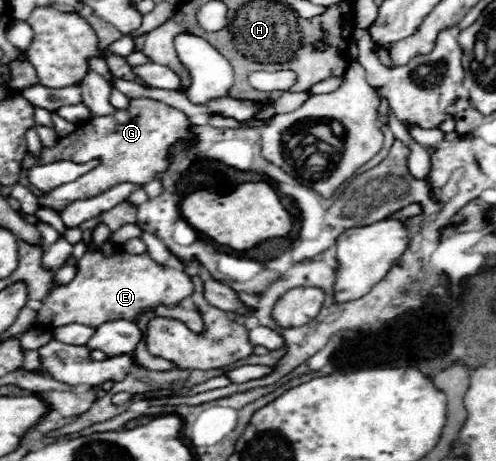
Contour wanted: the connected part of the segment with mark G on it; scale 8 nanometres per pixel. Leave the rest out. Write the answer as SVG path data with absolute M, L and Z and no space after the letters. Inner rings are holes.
M132 99L130 107L126 111L116 111L112 117L94 117L94 119L78 125L72 135L58 139L58 143L54 147L42 149L40 159L26 155L24 165L22 165L20 183L26 185L38 197L42 207L50 207L60 213L70 203L96 197L118 183L128 181L128 183L144 187L148 181L152 181L156 175L160 175L168 169L168 165L172 161L172 147L176 143L184 143L188 149L196 141L198 141L198 137L192 133L192 123L190 123L188 115L184 115L182 111L178 111L170 105L164 105L160 101L154 101L154 99ZM96 157L100 159L100 165L96 169L88 171L86 175L78 177L72 183L52 189L50 193L42 193L42 191L34 189L28 181L28 169L34 165L54 163L54 161L62 161L62 159L84 163L84 161L96 159Z

